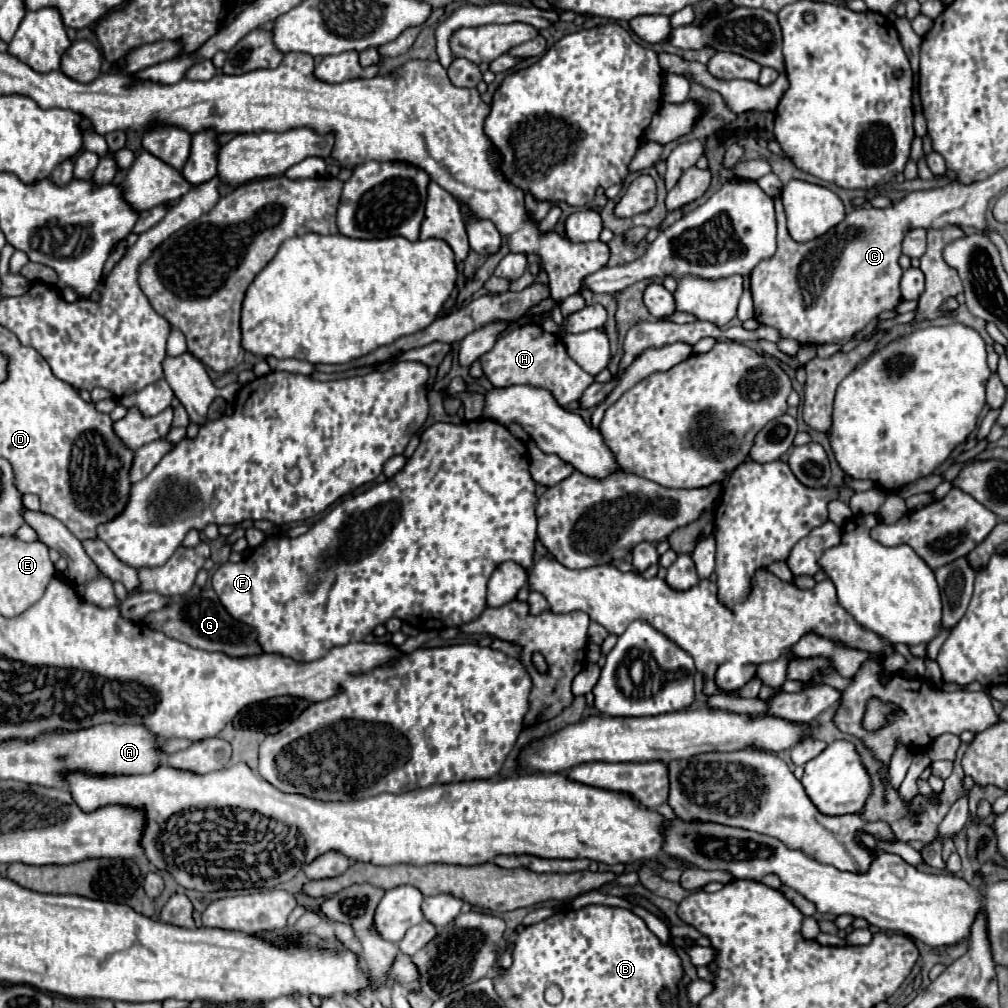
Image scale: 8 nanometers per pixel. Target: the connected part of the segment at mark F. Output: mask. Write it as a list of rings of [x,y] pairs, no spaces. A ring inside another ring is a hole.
[[[477,419],[463,425],[435,423],[421,433],[421,443],[415,449],[413,457],[407,461],[405,469],[397,473],[393,479],[387,479],[379,485],[373,485],[361,495],[341,501],[323,519],[313,523],[313,527],[307,533],[299,537],[269,535],[243,561],[223,563],[213,575],[213,589],[231,617],[237,617],[237,621],[245,621],[247,625],[253,625],[257,629],[259,641],[267,653],[279,653],[295,661],[317,661],[325,657],[337,645],[363,641],[365,635],[373,633],[377,625],[383,625],[391,617],[399,617],[401,621],[407,621],[413,627],[425,629],[425,631],[459,627],[463,623],[477,619],[487,607],[485,605],[487,581],[497,565],[501,565],[503,561],[515,561],[521,567],[533,565],[533,547],[537,537],[535,505],[537,505],[535,481],[531,479],[531,473],[529,473],[529,457],[527,457],[527,447],[523,441],[515,439],[503,425],[497,425],[495,421],[489,421],[489,419]]]

